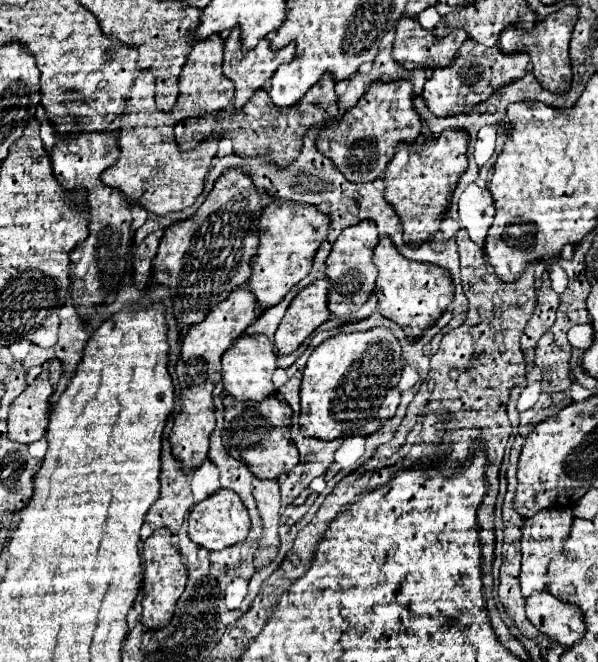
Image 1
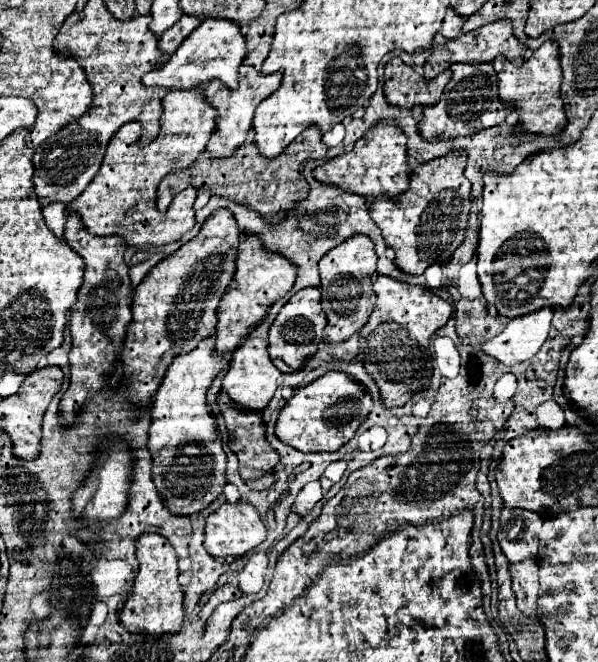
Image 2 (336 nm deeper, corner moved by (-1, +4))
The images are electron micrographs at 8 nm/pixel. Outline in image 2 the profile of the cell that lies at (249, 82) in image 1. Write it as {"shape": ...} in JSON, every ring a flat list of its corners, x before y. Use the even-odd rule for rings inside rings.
{"shape":[[241,66,239,68,239,88,237,90,225,88,223,84,219,84,219,80,213,80,213,82,207,84,203,94,209,100,209,106,213,106,217,110,217,120,215,120,217,126,215,126,215,132,211,134,211,138,207,142,207,148,205,148,209,158,233,156,233,152,247,140,247,132,251,130,255,108,267,96,271,96,279,88,279,84,281,84,281,72,263,76,253,66]]}

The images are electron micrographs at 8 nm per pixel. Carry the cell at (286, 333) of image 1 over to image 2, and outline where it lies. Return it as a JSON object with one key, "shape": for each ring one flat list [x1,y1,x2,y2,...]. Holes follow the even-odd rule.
{"shape":[[303,288,295,292,289,302,279,310,275,322,269,328,269,356,281,372,297,372,303,364,317,352,319,342,323,340,325,312,321,310,321,290]]}

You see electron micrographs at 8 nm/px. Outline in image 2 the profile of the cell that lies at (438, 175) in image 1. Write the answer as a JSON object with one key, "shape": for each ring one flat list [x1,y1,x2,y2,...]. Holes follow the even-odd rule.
{"shape":[[447,154,443,158,421,164,413,170,409,190,395,200,373,202,369,206,369,216,381,230,385,244,395,250,395,264,407,274,419,276,431,264,445,264,453,252,461,246,467,218,471,210,471,184,463,176,467,156],[445,190,455,190,455,194,443,194]]}

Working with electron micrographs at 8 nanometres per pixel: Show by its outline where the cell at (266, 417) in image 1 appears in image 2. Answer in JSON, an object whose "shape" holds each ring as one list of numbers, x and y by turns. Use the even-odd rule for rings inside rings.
{"shape":[[227,400,219,402,221,414,229,430,229,446,239,458,239,474,243,480,259,478,279,464,277,452,265,438,265,424,261,414,239,410]]}

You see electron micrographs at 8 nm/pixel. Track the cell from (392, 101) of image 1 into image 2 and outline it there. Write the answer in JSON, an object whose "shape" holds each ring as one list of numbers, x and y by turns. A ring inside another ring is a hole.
{"shape":[[379,122,371,128,361,140,355,142,351,152,339,154,333,160,327,160,321,168,315,170,315,180,321,184,333,184,351,194,361,196,389,196,395,198,409,188,409,166,407,166,407,138,401,128,393,124]]}

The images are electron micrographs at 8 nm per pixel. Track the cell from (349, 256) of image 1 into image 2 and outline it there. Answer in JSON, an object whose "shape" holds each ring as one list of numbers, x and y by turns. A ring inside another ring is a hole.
{"shape":[[323,294,323,312,327,314,325,340,345,342,349,336,357,334,369,320,375,308,375,294]]}

